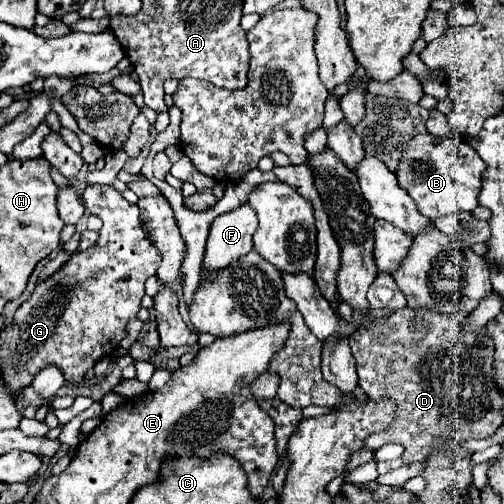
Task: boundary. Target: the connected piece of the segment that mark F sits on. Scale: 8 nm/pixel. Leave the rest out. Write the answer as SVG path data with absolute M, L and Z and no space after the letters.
M249 203L219 215L211 223L207 239L205 259L201 265L201 277L207 279L211 273L225 269L231 261L247 255L253 247L253 233L257 231L257 215Z

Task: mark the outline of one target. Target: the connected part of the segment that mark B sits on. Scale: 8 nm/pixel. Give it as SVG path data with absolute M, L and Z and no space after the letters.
M427 133L427 135L415 137L415 141L411 145L407 145L407 153L403 155L403 161L399 163L399 169L397 169L397 179L399 179L399 185L417 203L419 213L423 213L425 217L435 221L437 217L451 215L457 211L473 211L479 205L477 197L481 191L481 183L483 183L483 169L485 169L483 161L479 161L475 149L471 149L471 145L467 145L467 141L443 139L443 137L435 137L435 135Z

